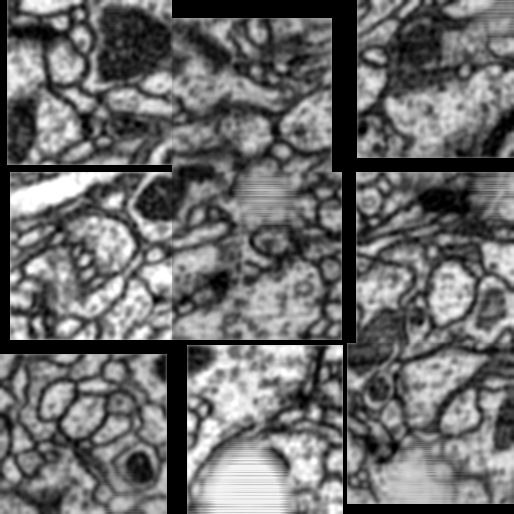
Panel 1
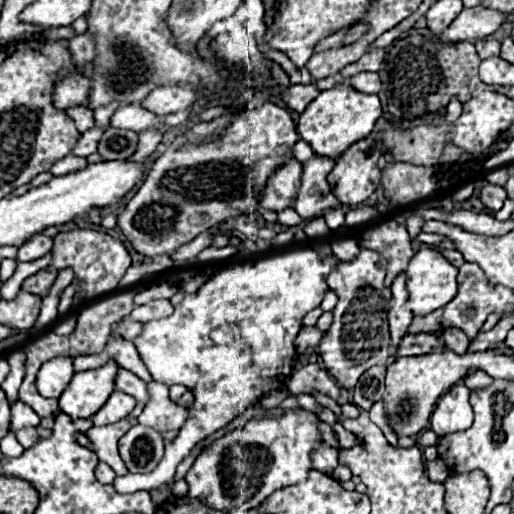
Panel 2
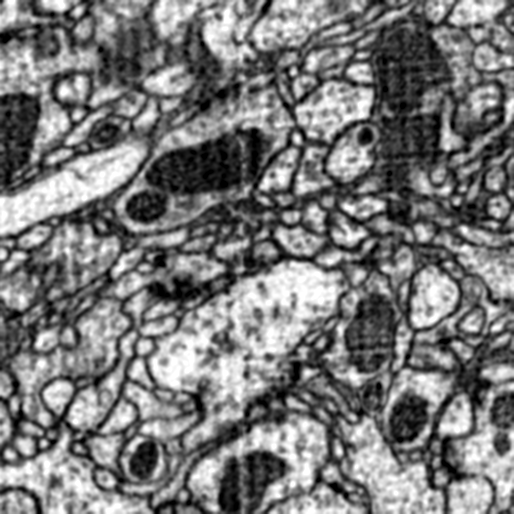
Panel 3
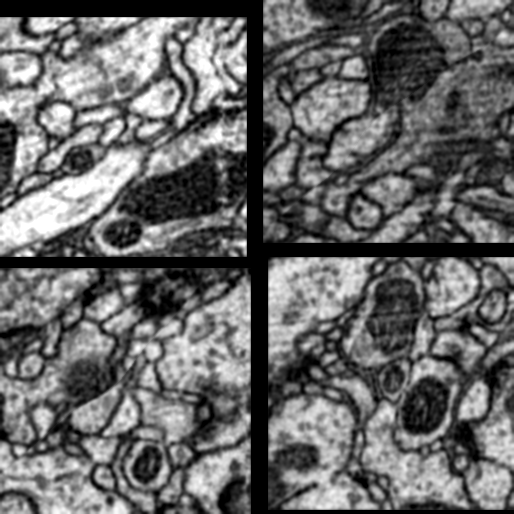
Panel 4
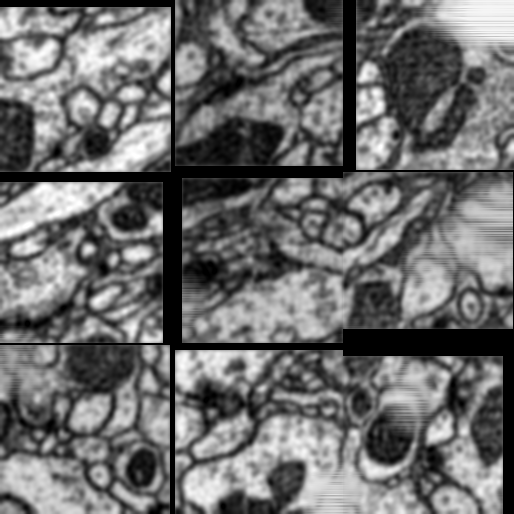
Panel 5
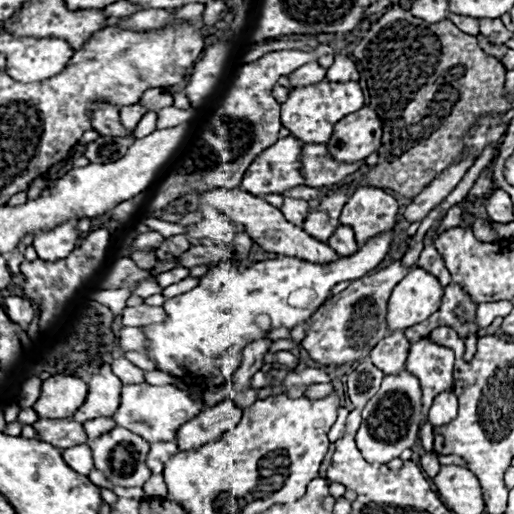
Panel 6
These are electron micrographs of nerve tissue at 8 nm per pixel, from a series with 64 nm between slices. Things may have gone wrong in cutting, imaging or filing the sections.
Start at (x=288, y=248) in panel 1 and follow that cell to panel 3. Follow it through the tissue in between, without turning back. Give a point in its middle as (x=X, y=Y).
(x=266, y=252)

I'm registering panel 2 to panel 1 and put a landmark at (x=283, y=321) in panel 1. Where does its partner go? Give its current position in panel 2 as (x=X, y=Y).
(x=278, y=308)

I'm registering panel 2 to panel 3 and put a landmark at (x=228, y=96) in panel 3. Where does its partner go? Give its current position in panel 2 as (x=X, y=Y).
(x=234, y=111)

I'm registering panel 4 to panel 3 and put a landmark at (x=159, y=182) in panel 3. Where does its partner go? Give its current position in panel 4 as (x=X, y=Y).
(x=139, y=207)

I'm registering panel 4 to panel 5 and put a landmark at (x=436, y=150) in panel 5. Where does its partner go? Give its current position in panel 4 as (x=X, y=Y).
(x=439, y=128)

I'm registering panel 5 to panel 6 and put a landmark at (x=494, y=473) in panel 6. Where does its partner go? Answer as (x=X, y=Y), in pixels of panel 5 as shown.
(x=488, y=490)

